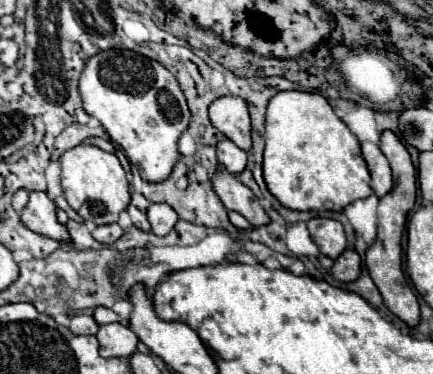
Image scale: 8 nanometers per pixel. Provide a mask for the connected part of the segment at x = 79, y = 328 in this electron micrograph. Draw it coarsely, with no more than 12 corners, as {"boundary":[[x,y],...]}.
{"boundary":[[75,314],[73,334],[97,334],[99,324],[91,314]]}

